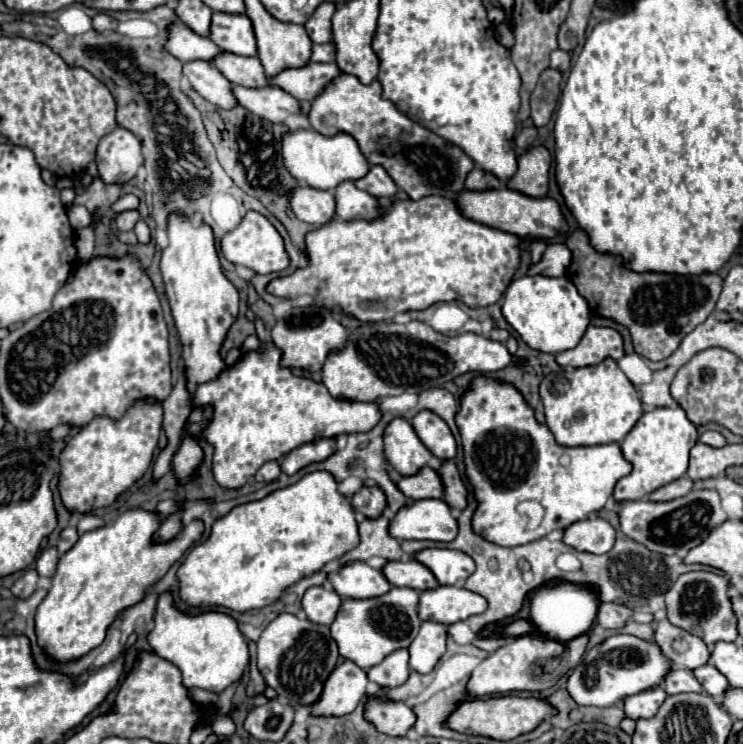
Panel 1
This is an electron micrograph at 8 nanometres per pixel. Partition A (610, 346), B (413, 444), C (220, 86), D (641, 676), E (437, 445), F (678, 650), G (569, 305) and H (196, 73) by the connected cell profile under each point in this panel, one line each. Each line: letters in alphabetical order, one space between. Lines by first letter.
A
B
C H
D
E
F
G

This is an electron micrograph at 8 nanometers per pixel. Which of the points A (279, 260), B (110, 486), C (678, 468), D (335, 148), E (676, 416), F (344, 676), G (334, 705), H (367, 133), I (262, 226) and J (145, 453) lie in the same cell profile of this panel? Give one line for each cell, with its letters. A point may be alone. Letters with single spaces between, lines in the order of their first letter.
A I
B J
C E
D
F G
H

